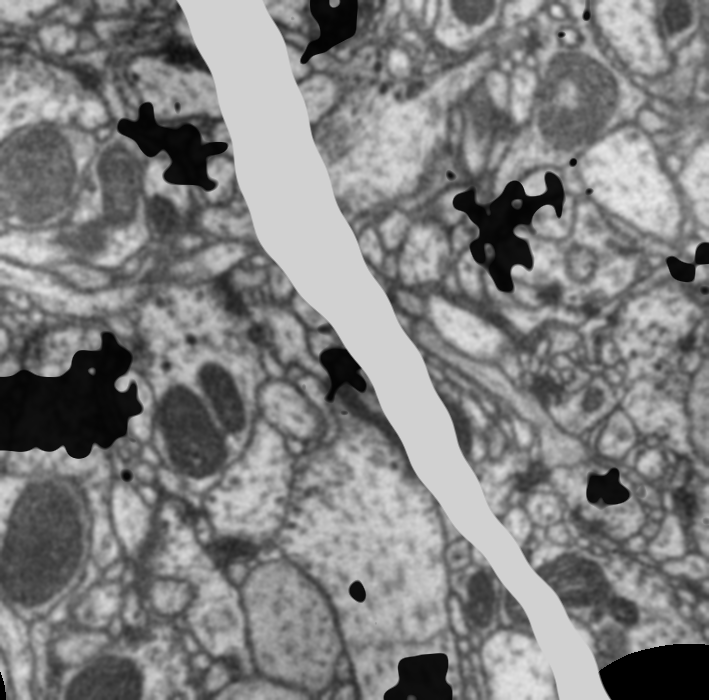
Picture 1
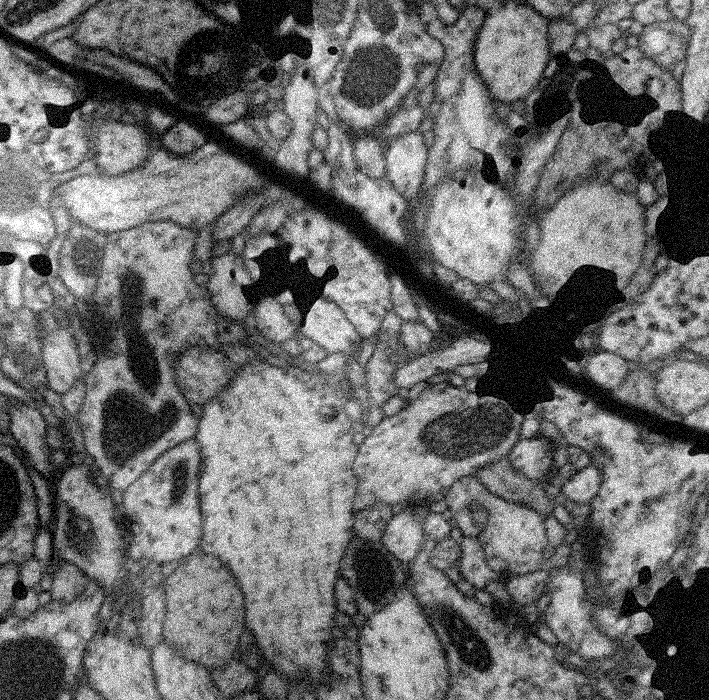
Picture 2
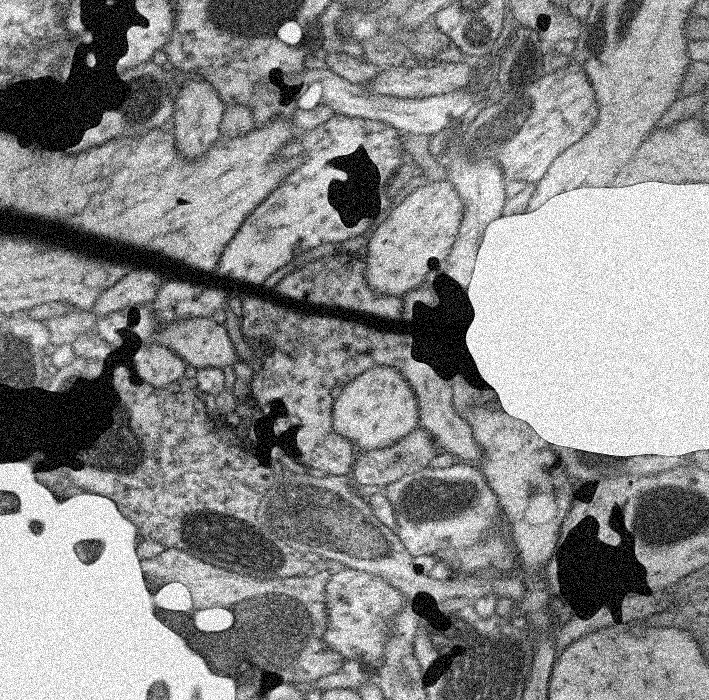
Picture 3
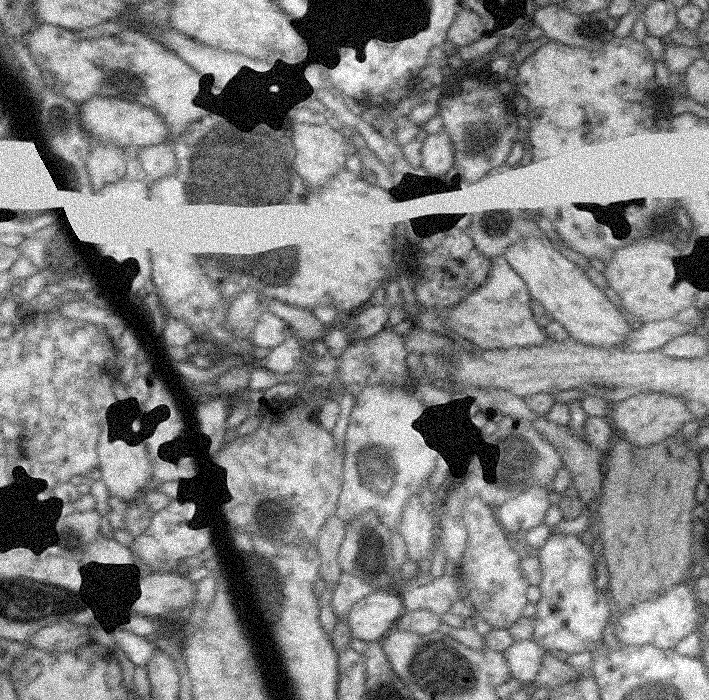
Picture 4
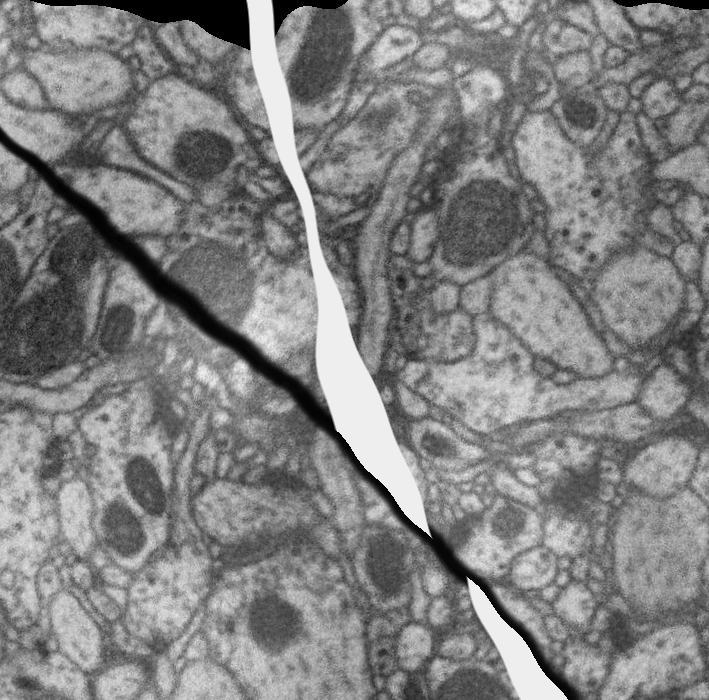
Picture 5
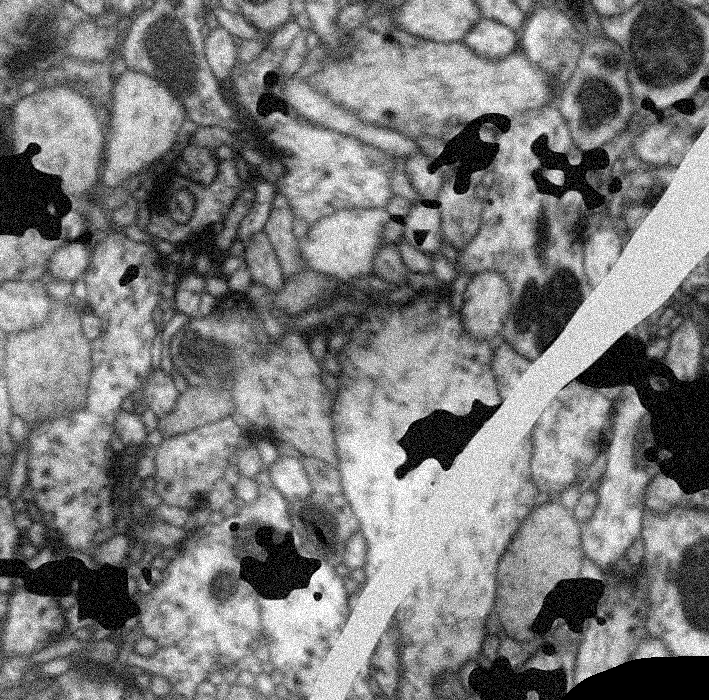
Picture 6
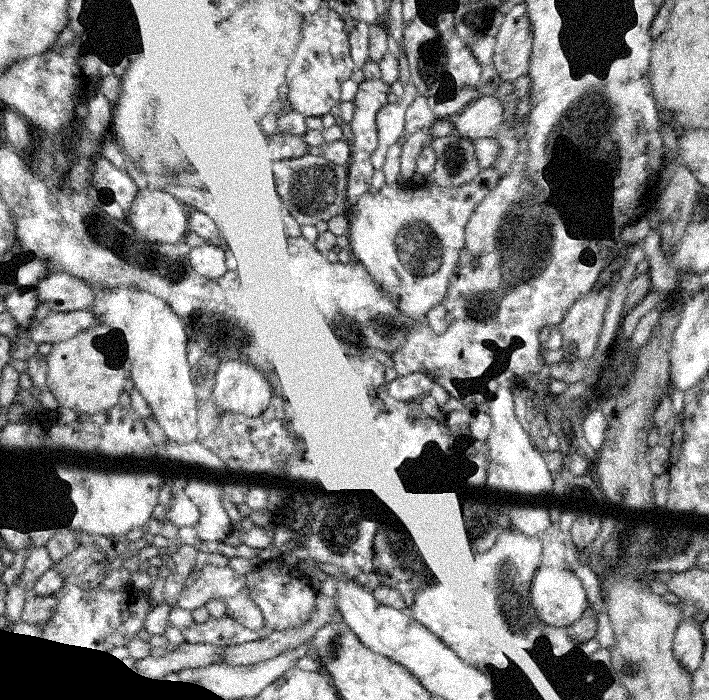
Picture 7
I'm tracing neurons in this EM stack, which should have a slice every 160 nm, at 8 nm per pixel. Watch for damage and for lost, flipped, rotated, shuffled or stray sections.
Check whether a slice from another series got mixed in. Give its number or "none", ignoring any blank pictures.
3

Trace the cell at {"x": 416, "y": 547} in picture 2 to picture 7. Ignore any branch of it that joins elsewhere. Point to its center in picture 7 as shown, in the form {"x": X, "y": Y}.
{"x": 481, "y": 119}

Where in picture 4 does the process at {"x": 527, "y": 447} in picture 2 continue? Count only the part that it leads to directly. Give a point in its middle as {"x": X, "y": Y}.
{"x": 525, "y": 511}

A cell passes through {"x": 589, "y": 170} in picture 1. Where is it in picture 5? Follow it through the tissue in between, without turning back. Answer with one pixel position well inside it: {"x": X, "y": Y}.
{"x": 528, "y": 296}

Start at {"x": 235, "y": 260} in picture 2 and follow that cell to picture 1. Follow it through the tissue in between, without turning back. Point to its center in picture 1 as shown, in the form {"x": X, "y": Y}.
{"x": 290, "y": 344}

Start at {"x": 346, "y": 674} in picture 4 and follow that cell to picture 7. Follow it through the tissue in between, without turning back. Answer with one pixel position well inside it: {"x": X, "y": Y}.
{"x": 511, "y": 52}

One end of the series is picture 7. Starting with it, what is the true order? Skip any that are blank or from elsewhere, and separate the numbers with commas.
7, 4, 5, 1, 6, 2

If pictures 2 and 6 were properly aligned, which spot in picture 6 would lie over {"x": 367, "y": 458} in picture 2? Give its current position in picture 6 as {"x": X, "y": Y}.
{"x": 317, "y": 395}

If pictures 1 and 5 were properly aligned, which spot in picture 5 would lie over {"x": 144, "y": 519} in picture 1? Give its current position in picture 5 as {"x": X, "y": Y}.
{"x": 68, "y": 608}

